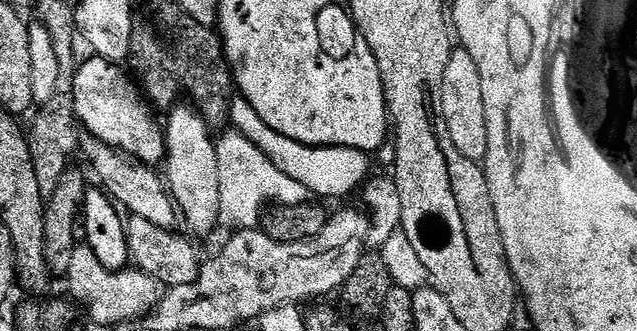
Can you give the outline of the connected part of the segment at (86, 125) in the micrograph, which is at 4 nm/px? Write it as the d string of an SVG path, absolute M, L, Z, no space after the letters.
M95 55L88 58L77 67L73 80L74 113L83 129L139 163L147 166L163 163L166 156L165 129L156 122L155 111L139 85L115 61Z

